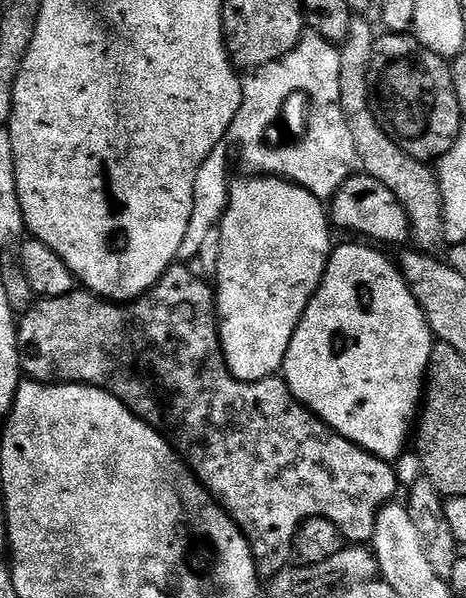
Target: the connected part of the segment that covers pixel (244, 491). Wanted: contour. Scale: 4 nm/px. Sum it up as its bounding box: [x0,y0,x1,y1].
[17,264,397,579]

